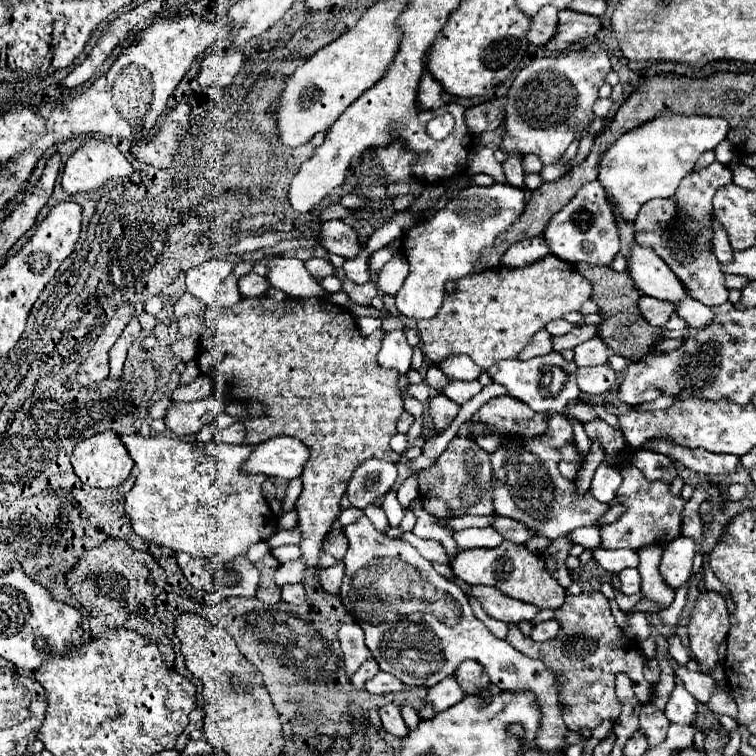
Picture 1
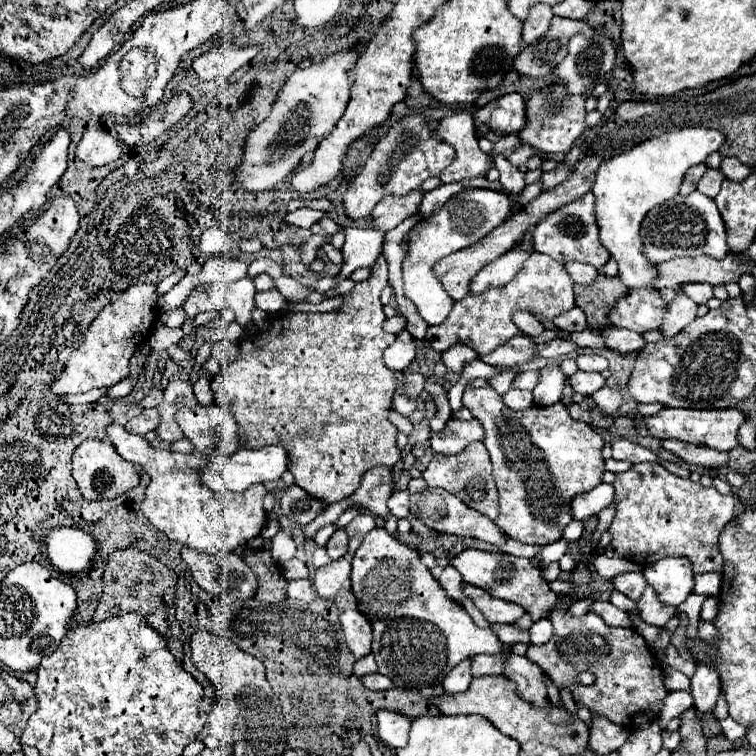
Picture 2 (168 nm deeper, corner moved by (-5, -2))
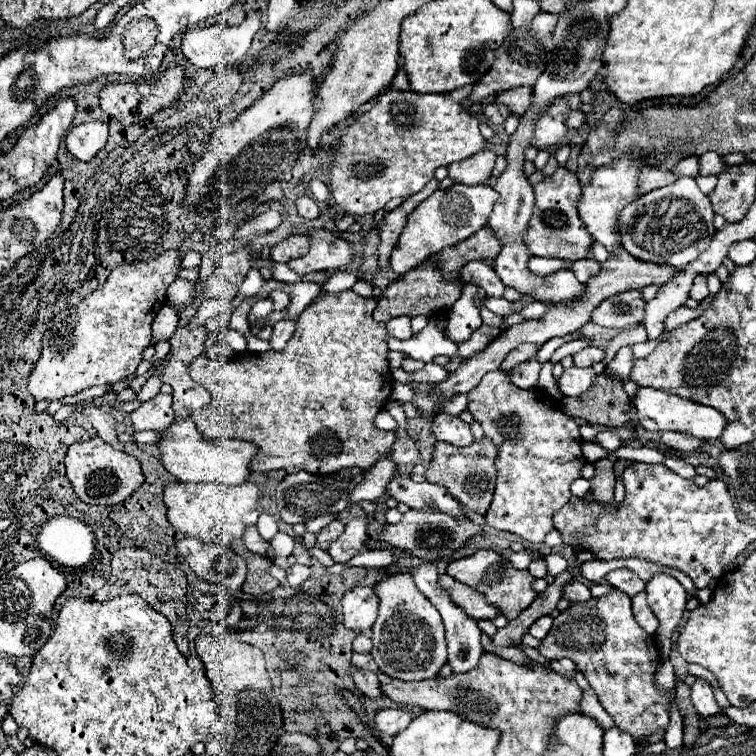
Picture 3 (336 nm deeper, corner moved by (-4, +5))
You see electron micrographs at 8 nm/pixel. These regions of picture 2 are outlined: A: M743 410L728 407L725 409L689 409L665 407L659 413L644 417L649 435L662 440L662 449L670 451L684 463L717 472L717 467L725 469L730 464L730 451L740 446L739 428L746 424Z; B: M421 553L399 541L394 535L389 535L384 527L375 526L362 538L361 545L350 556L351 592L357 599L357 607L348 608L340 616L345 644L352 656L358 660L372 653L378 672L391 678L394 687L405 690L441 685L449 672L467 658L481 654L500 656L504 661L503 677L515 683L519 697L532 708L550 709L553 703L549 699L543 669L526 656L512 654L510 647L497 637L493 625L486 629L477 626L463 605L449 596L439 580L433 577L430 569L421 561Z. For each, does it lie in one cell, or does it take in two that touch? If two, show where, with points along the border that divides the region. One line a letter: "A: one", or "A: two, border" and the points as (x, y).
A: two, border (662, 440), (664, 438), (676, 438), (687, 443), (709, 446), (716, 451), (728, 453)
B: two, border (356, 609), (362, 612), (369, 622), (372, 652)

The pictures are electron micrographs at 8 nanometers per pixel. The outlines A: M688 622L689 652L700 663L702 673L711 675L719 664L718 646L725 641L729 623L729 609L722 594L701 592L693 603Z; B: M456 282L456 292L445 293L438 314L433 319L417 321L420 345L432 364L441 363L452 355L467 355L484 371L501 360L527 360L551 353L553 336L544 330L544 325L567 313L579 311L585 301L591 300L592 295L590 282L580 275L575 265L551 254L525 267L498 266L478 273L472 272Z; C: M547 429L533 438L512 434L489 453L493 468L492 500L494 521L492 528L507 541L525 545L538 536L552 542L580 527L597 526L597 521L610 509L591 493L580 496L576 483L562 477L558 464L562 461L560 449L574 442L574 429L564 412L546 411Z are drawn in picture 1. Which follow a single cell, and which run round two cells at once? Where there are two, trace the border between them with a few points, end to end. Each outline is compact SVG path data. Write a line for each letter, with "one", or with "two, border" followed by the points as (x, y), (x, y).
A: one
B: two, border (543, 328), (538, 330), (529, 339), (517, 354), (517, 357)
C: two, border (495, 514), (508, 516), (522, 522), (535, 535)

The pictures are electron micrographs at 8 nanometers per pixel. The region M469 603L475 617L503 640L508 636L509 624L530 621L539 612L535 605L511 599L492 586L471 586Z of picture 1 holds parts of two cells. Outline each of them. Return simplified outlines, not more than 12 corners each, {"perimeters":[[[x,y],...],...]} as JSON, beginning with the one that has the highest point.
{"perimeters":[[[471,586],[489,617],[530,621],[535,605],[511,599],[492,586]],[[469,598],[475,617],[488,627],[495,637],[506,640],[509,624],[489,617],[481,604]]]}

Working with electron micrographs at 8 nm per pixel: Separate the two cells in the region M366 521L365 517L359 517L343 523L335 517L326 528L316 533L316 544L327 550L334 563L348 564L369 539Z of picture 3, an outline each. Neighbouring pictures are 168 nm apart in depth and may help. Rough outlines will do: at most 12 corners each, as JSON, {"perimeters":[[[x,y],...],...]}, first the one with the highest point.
{"perimeters":[[[335,517],[316,533],[316,544],[328,551],[342,532],[345,523]],[[365,517],[345,523],[328,546],[334,563],[348,564],[369,539]]]}

